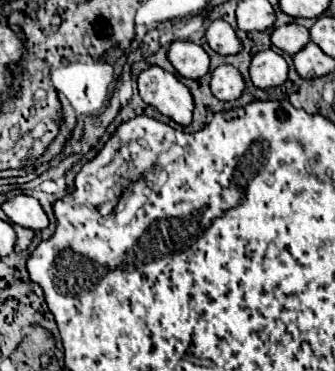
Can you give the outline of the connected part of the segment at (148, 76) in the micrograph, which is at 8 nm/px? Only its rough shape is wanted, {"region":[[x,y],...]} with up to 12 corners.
{"region":[[140,73],[144,103],[178,125],[192,123],[194,97],[172,73]]}

